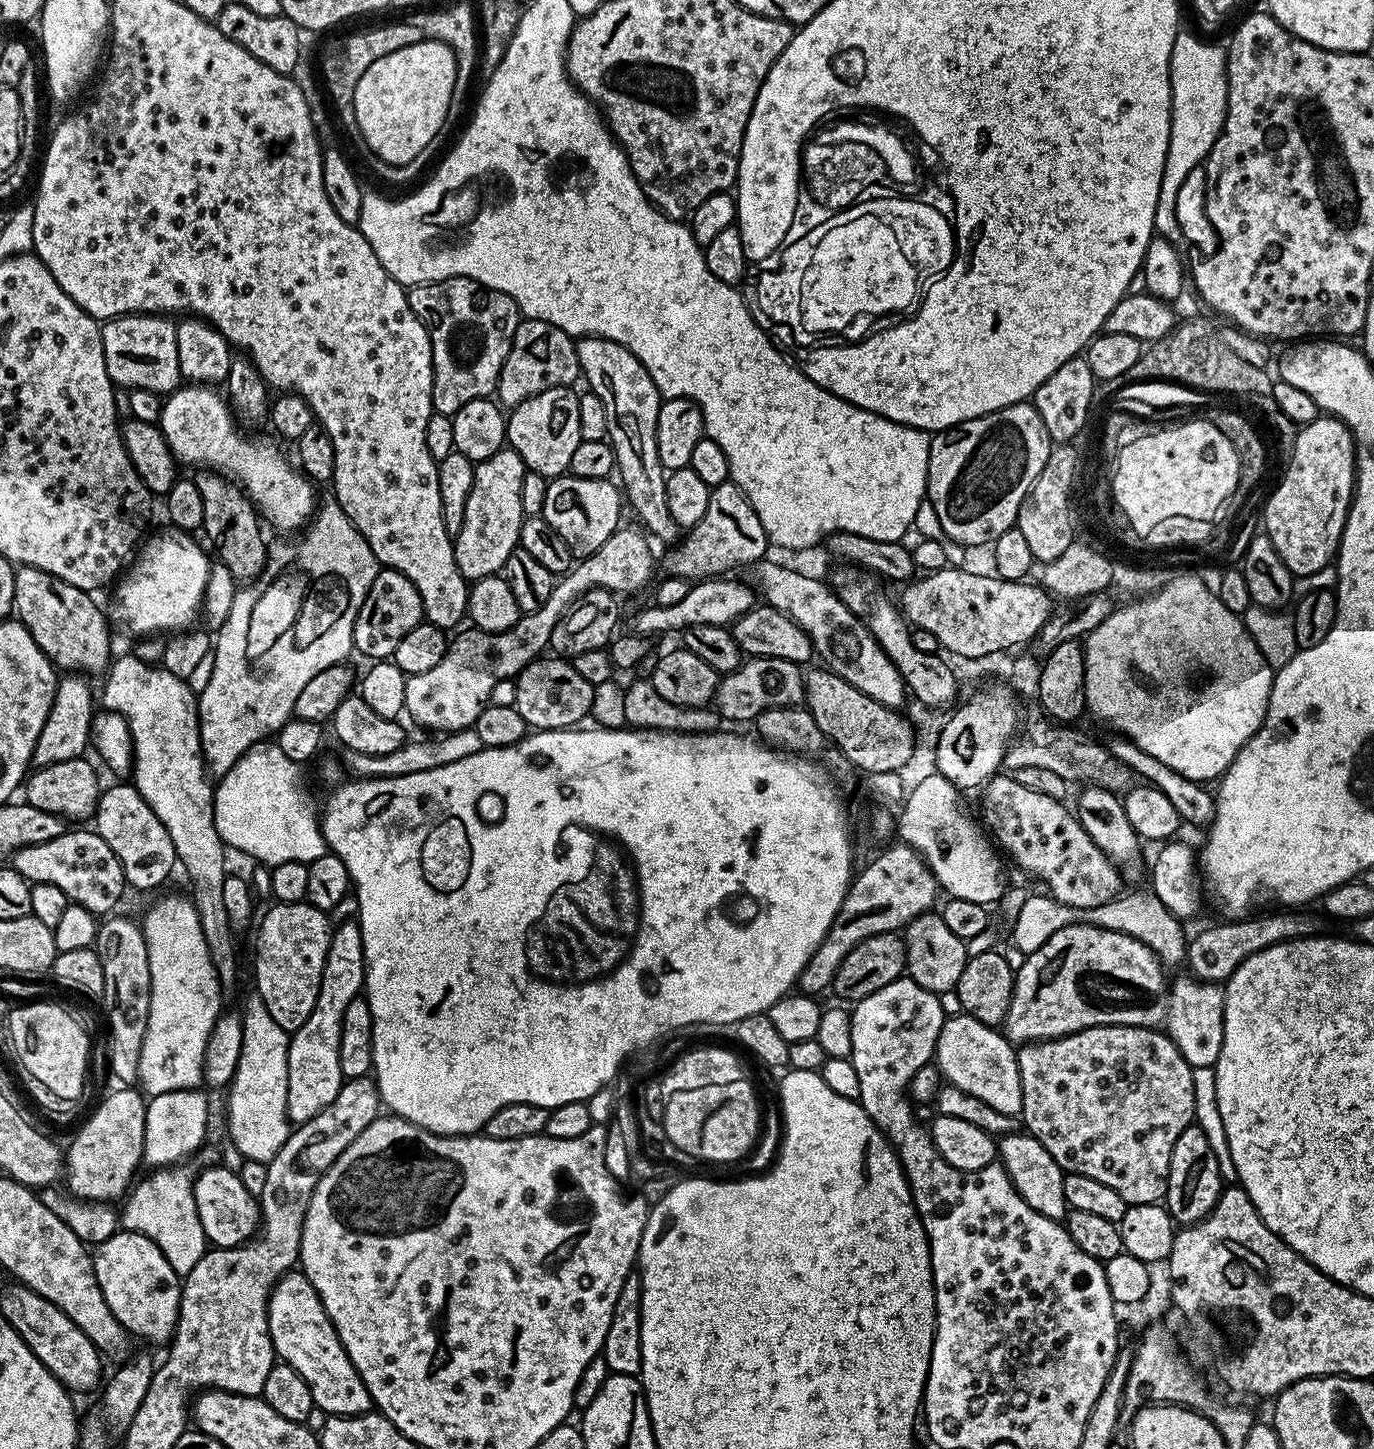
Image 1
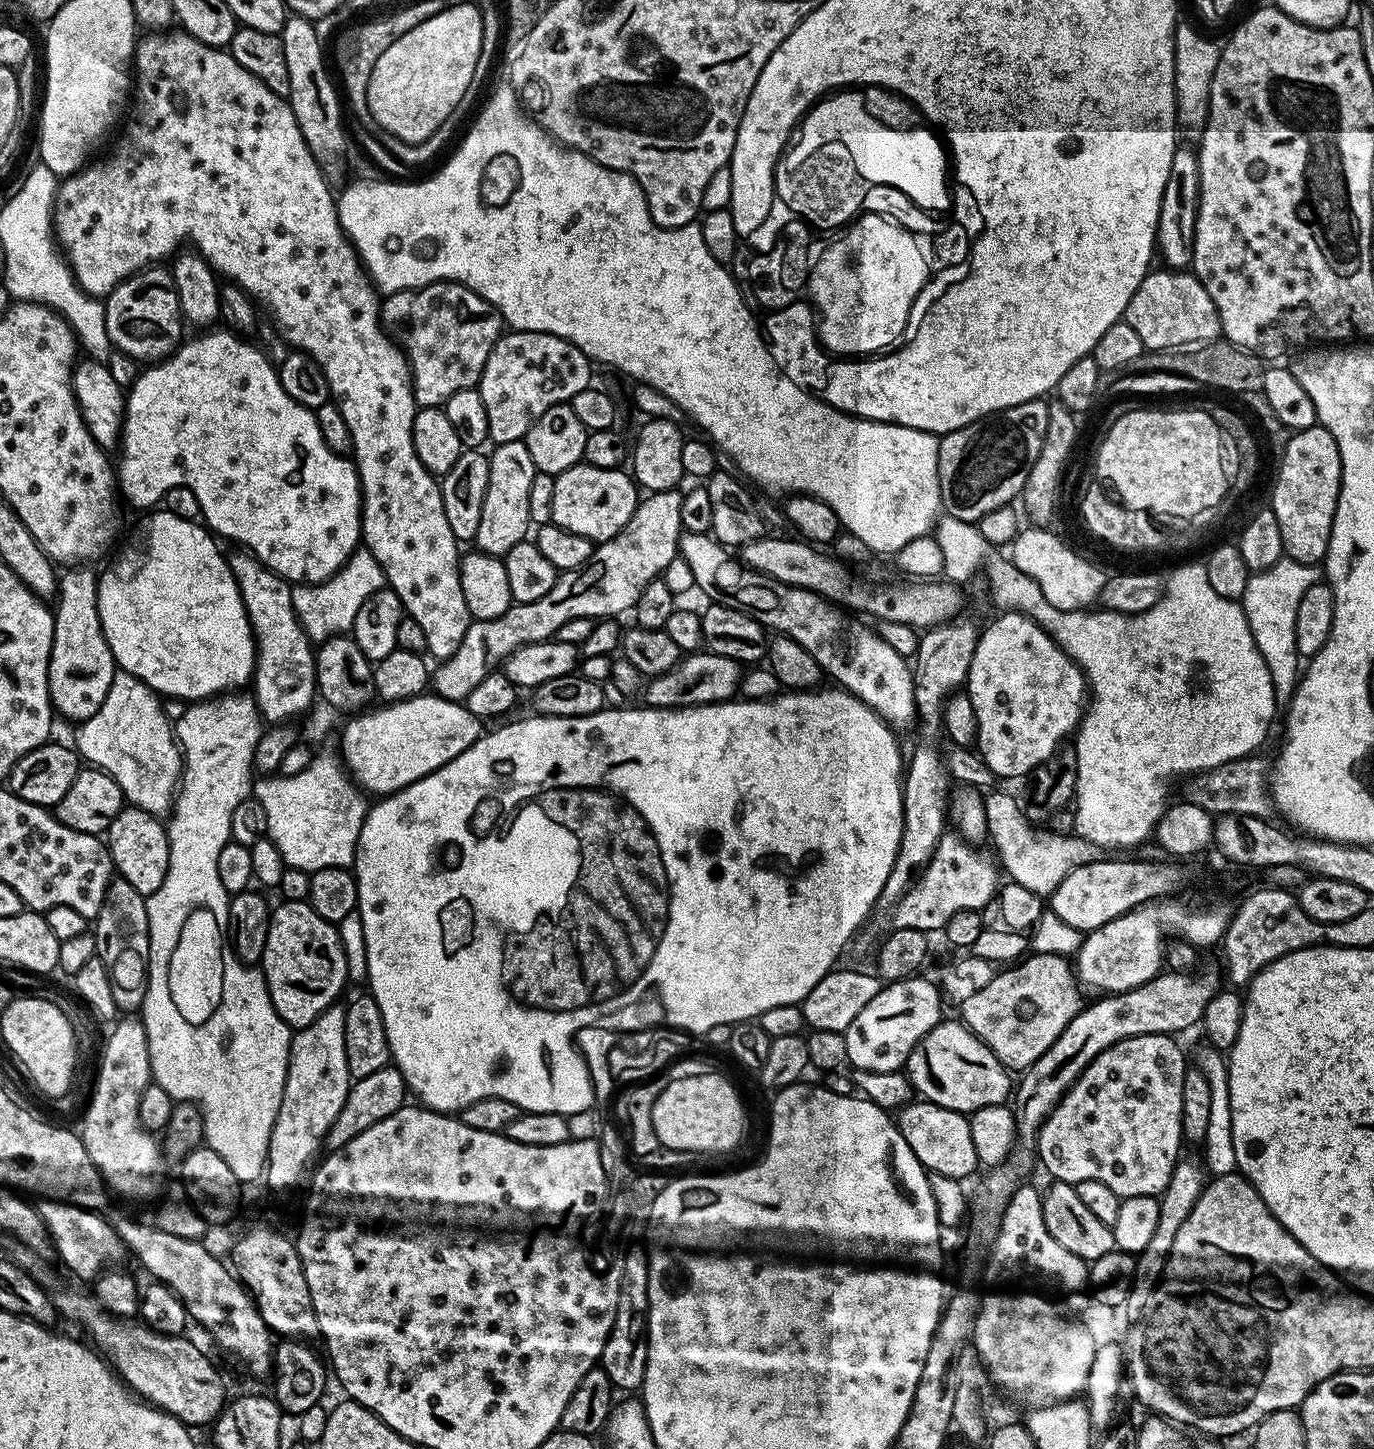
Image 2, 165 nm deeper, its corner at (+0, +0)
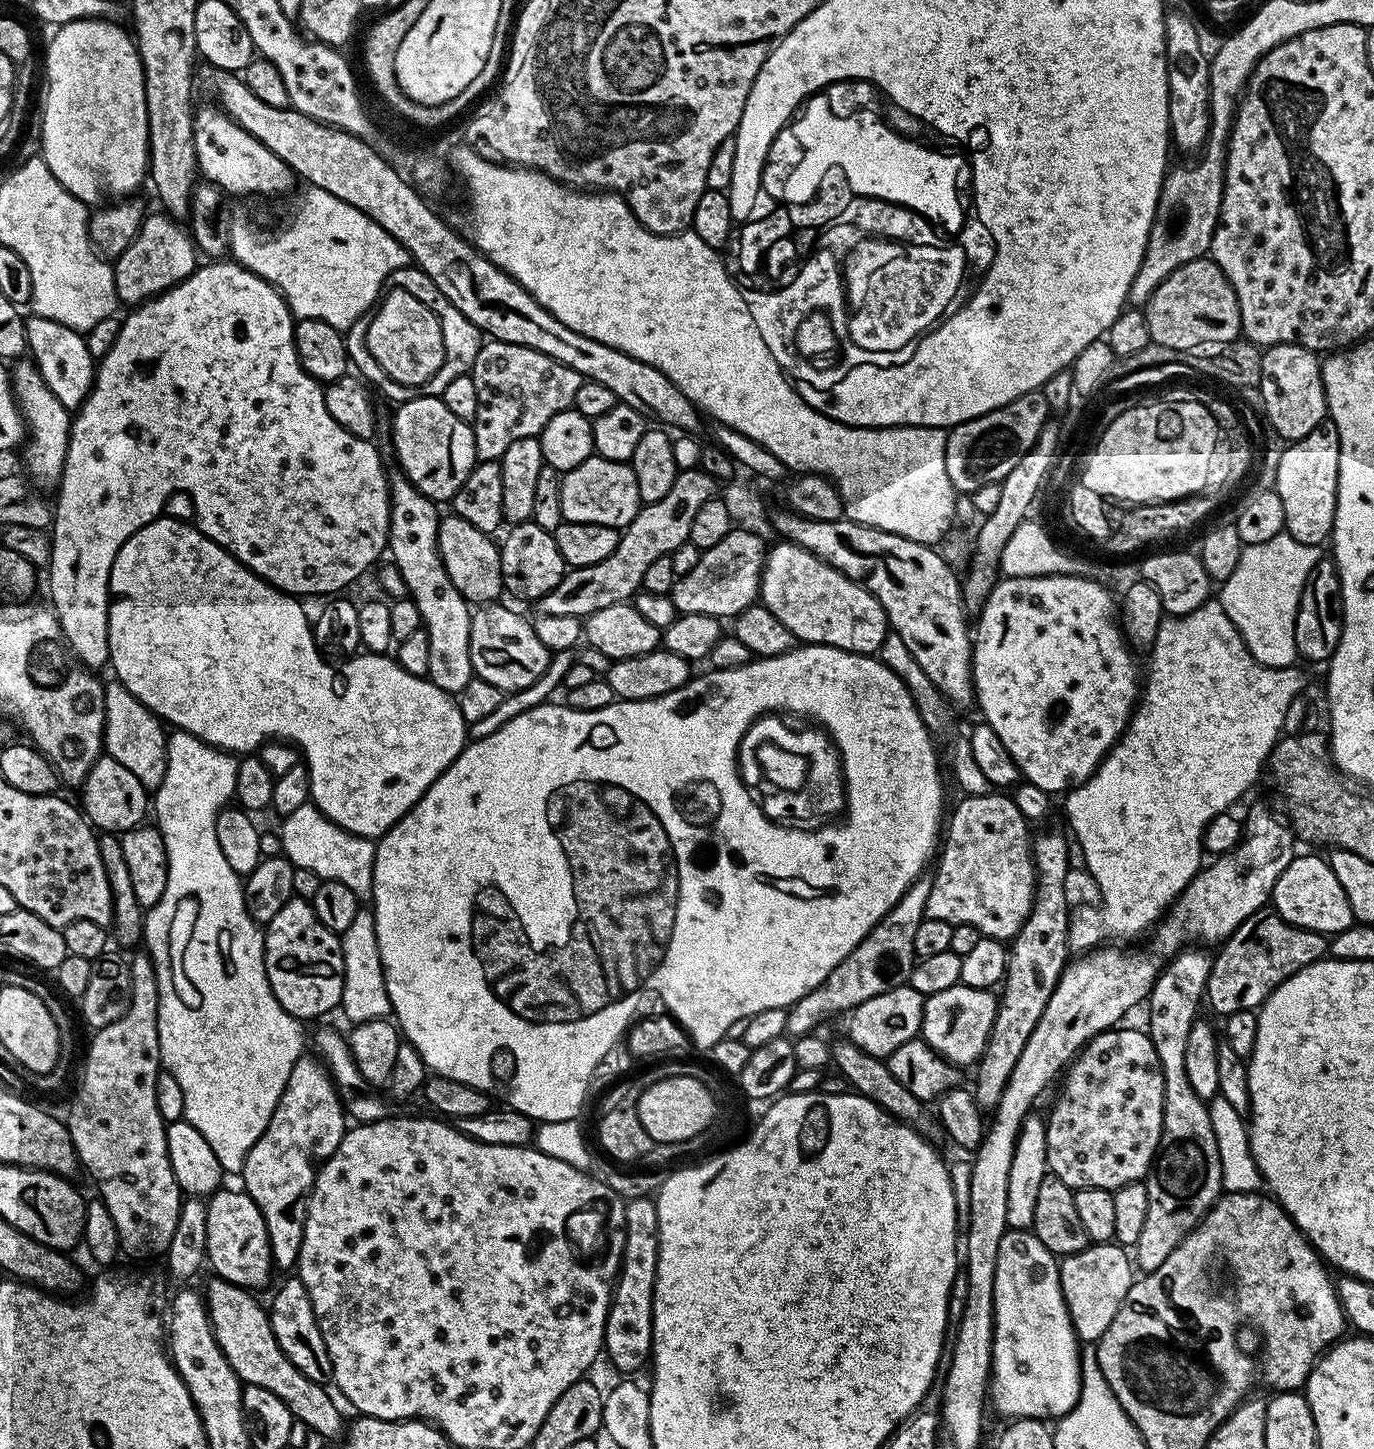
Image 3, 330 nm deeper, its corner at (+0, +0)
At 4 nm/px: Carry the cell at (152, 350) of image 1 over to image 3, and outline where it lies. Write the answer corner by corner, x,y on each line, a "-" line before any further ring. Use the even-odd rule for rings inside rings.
167,214
159,215
145,215
130,246
126,246
126,250
115,257
112,273
116,283
116,298
121,305
139,306
173,288
175,284
180,284
198,267
198,249
192,243
189,229
185,225
183,228
179,219

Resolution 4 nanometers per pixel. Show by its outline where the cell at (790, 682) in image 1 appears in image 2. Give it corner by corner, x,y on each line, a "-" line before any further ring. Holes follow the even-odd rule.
701,650
685,655
666,674
653,676
643,685
643,703
649,708
693,708
696,704
720,704
737,695
742,675
739,660

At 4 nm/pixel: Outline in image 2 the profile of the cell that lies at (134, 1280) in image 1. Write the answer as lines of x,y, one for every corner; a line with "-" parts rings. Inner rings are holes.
51,1198
41,1199
39,1203
38,1211
44,1227
48,1229
51,1247
56,1247
61,1262
77,1276
77,1281
95,1281
101,1272
119,1265
120,1259
126,1256
124,1243
112,1229
111,1223
100,1217
103,1215
99,1211
79,1208

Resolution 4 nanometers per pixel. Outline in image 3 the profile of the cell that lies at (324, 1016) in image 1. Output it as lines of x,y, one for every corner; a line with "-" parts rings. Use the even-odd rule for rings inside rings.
302,1054
298,1062
294,1062
294,1070
290,1070
290,1078
286,1078
286,1086
266,1130
260,1135
258,1142
254,1142
248,1157
244,1159
242,1188
258,1206
266,1222
266,1230
272,1243
272,1258
277,1269
297,1267
308,1217
308,1195
312,1191
313,1182
316,1181
317,1165
332,1156
334,1150
338,1150
346,1131
346,1113
340,1102
340,1095
336,1093
332,1077
315,1055
308,1055

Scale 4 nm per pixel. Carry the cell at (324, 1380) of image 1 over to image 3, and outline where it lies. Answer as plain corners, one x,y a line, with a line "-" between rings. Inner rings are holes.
217,1190
212,1193
206,1207
206,1260
217,1277
229,1280
239,1288
257,1290
274,1273
272,1243
266,1230
266,1222
258,1210
258,1206
243,1190
224,1192

